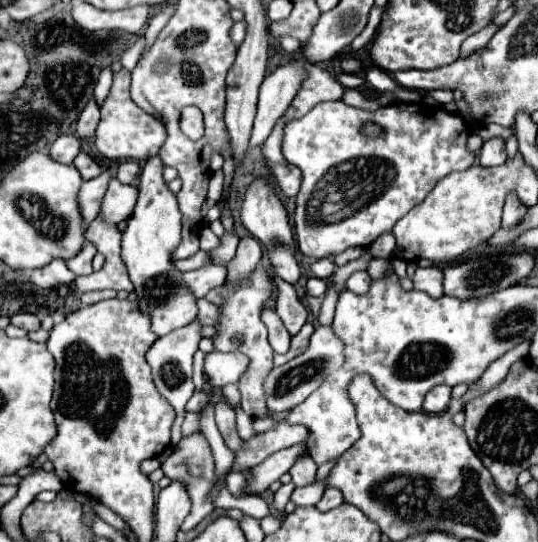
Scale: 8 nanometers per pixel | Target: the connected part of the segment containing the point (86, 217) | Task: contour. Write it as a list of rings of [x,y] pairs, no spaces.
[[[105,171],[99,177],[85,181],[81,185],[77,203],[79,203],[81,217],[83,217],[83,225],[89,225],[97,217],[97,207],[101,207],[101,199],[105,195],[105,187],[109,185],[109,179],[111,179],[111,175]]]

